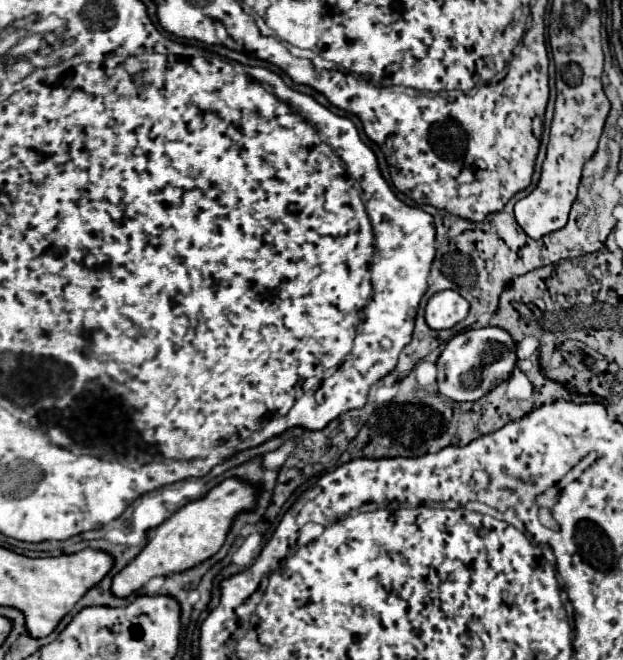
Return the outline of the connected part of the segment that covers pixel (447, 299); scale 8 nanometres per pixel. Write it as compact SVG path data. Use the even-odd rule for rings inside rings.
M439 291L429 299L425 307L427 325L435 331L451 329L455 323L463 321L467 313L469 301L463 299L457 291Z

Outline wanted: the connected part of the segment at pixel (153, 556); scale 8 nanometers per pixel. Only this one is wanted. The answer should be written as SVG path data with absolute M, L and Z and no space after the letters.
M227 479L221 485L213 487L201 501L191 501L181 509L177 509L151 533L141 553L123 571L115 575L111 583L111 593L119 599L125 599L133 591L141 589L153 577L167 577L173 573L181 573L207 561L225 543L227 531L235 515L255 507L255 497L257 489L253 489L251 485L243 483L241 479Z

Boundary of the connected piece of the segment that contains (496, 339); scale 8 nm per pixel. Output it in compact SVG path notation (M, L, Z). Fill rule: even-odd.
M483 327L455 335L437 359L439 393L453 401L477 401L511 377L517 363L515 343L505 329Z

